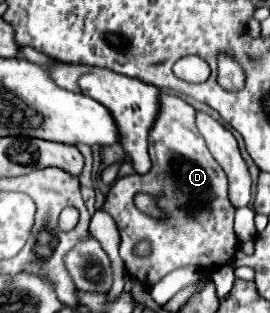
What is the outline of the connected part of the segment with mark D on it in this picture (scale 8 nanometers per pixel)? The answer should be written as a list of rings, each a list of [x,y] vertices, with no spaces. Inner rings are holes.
[[[162,93],[162,113],[150,131],[150,159],[152,167],[146,175],[118,179],[104,203],[104,209],[118,225],[120,257],[130,275],[148,289],[170,271],[186,265],[194,265],[204,273],[228,265],[240,249],[234,233],[236,209],[228,199],[228,179],[196,127],[194,107],[176,95]],[[136,193],[152,195],[164,217],[156,219],[142,213],[134,205]],[[140,241],[150,243],[146,257],[136,255]]]

